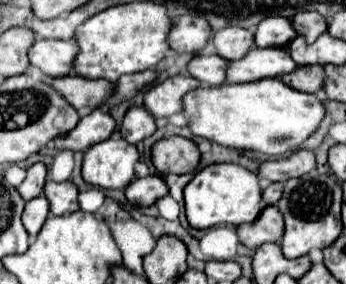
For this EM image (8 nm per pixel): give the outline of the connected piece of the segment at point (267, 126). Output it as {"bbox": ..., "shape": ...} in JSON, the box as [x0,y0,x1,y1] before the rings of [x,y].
{"bbox":[184,78,326,156],"shape":[[[280,78],[258,80],[256,84],[224,84],[218,88],[200,86],[184,96],[184,112],[192,116],[190,130],[194,136],[214,140],[220,146],[256,150],[270,156],[300,150],[302,142],[318,130],[326,116],[324,100],[316,94],[298,92]]]}

